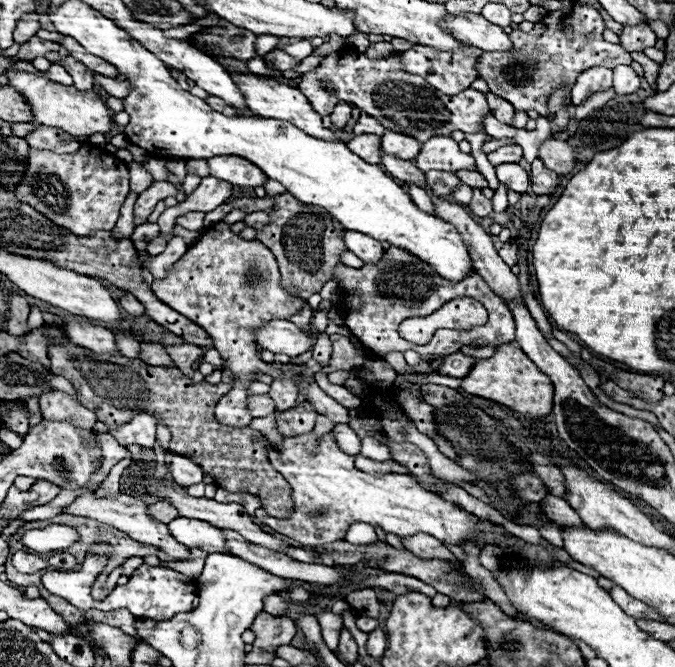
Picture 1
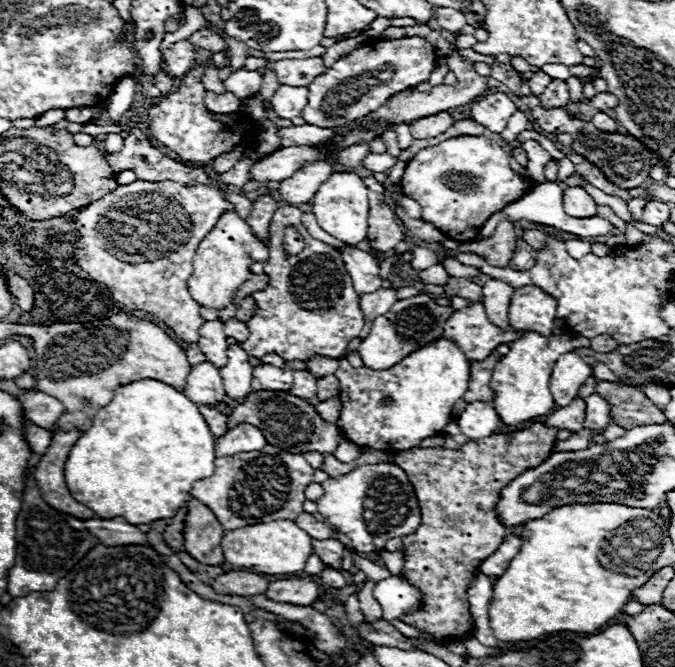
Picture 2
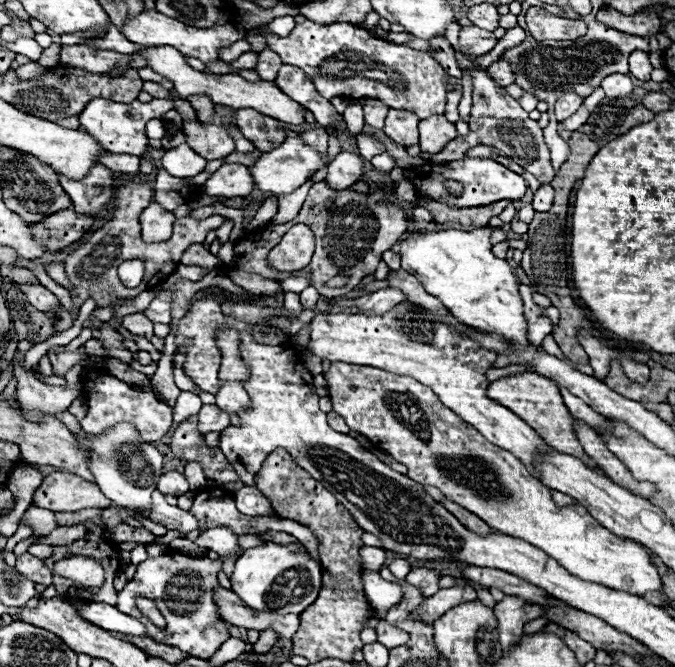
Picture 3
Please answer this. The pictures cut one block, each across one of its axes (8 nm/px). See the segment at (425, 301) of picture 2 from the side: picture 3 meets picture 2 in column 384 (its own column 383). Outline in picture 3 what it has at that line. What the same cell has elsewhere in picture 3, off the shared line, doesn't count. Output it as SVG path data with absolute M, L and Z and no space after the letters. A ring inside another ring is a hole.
M402 300L384 314L362 314L364 312L316 314L312 320L308 350L318 358L328 358L330 362L342 360L416 378L418 382L430 386L444 406L474 426L486 440L518 456L530 474L538 476L532 460L540 450L546 450L548 444L524 420L514 416L514 412L486 396L486 388L490 384L486 380L486 370L494 366L498 356L496 352L482 348L464 332L458 332L456 328L450 328L438 320L434 312L420 308L410 300Z

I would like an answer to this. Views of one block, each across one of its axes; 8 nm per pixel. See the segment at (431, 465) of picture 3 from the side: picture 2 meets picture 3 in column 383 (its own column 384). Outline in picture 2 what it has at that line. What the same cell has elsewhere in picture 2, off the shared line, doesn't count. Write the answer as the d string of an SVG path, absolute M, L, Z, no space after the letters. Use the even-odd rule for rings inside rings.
M440 338L408 354L388 370L354 368L346 358L336 370L340 380L340 430L356 446L376 450L410 450L452 420L452 406L464 396L470 380L470 364L454 340Z

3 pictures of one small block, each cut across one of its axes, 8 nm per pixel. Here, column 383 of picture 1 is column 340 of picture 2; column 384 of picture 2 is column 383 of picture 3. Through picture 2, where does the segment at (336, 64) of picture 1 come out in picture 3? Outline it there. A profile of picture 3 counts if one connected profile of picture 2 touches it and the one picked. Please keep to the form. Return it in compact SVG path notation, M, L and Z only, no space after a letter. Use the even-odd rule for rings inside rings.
M304 20L302 24L296 24L286 38L270 34L264 26L260 32L266 36L270 50L276 52L284 64L302 68L324 98L376 98L388 108L414 112L422 120L432 114L444 114L446 86L442 78L446 72L426 52L414 50L406 44L380 40L372 32L348 22L316 24Z

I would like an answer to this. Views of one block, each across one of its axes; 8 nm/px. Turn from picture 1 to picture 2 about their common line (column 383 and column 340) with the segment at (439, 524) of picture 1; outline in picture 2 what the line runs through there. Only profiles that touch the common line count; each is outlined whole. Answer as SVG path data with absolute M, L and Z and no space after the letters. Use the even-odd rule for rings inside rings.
M388 462L364 464L350 474L328 478L324 484L324 496L316 502L318 512L340 532L344 532L358 552L374 552L384 548L388 538L412 534L420 526L420 508L414 488L406 472Z

